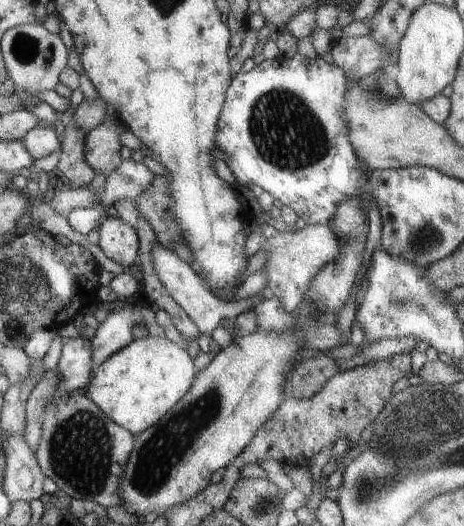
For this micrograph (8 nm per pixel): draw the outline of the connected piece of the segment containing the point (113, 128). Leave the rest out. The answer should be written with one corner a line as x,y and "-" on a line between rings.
117,115
105,119
99,127
95,126
88,134
84,145
85,155
95,173
106,177
122,164
120,154
119,129
124,126

